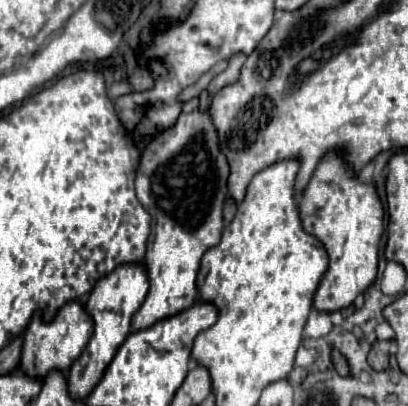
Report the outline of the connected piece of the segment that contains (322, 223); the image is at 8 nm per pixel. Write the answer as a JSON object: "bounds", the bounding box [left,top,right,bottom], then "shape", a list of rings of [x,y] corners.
{"bounds":[299,153,385,313],"shape":[[[329,153],[321,159],[303,191],[299,217],[303,229],[319,239],[329,255],[329,267],[317,287],[313,307],[323,313],[349,307],[377,275],[379,241],[385,229],[383,205],[377,199],[375,187],[355,181],[355,173],[343,163],[343,159],[337,153]]]}

